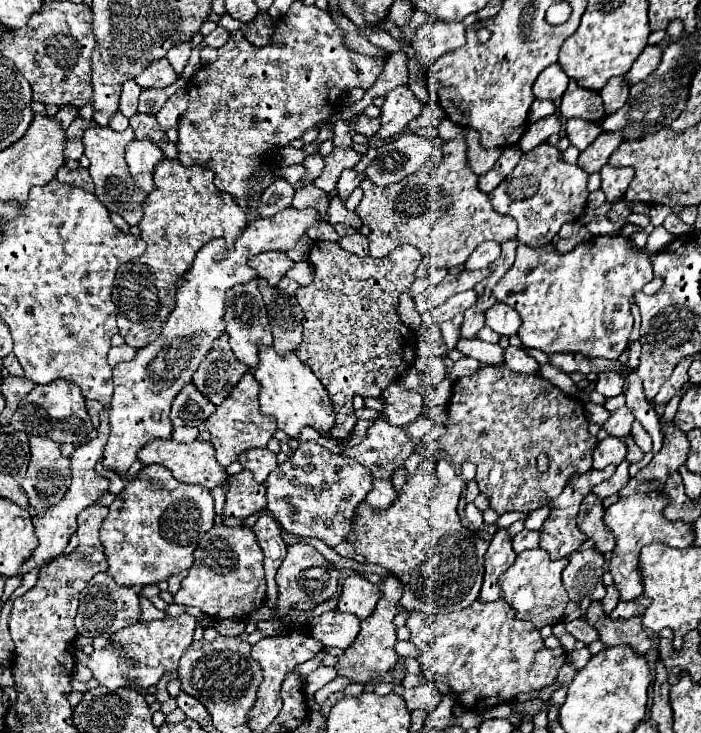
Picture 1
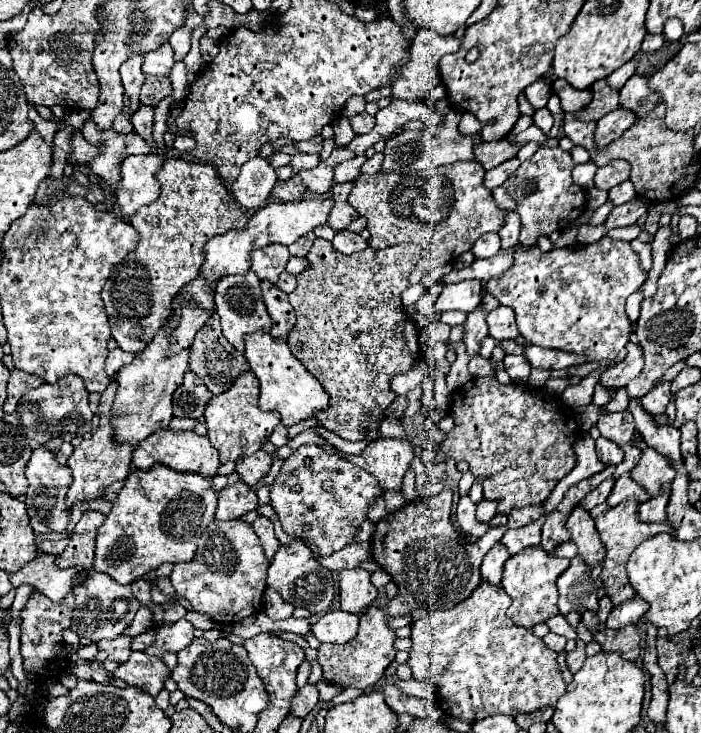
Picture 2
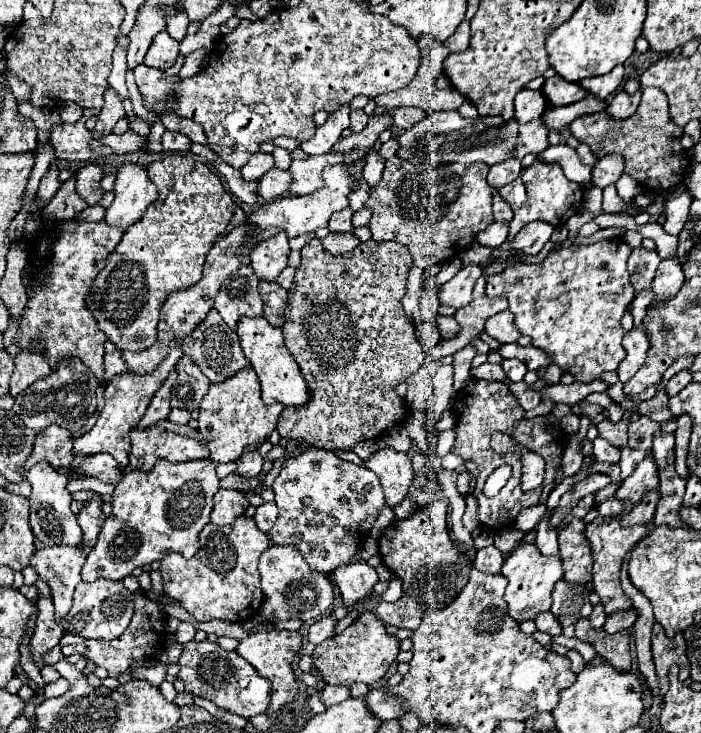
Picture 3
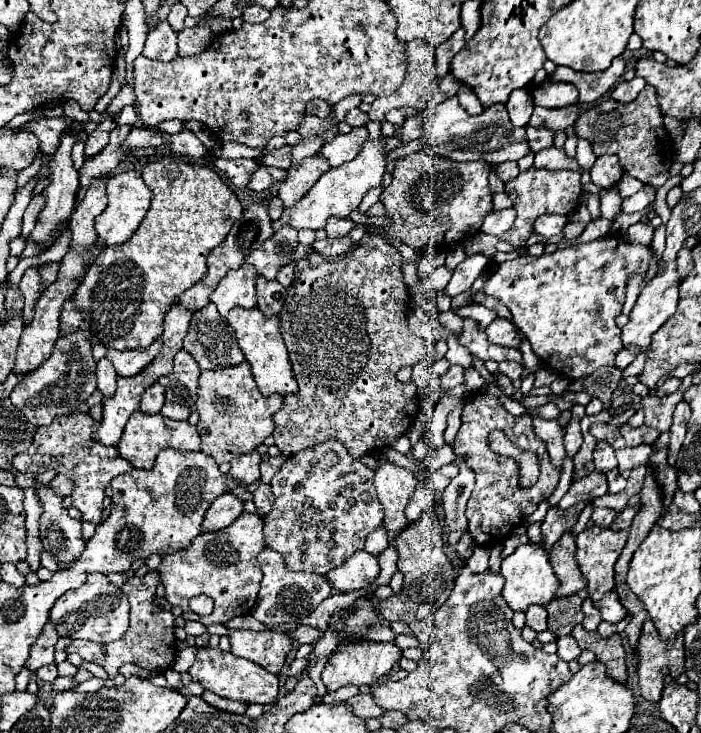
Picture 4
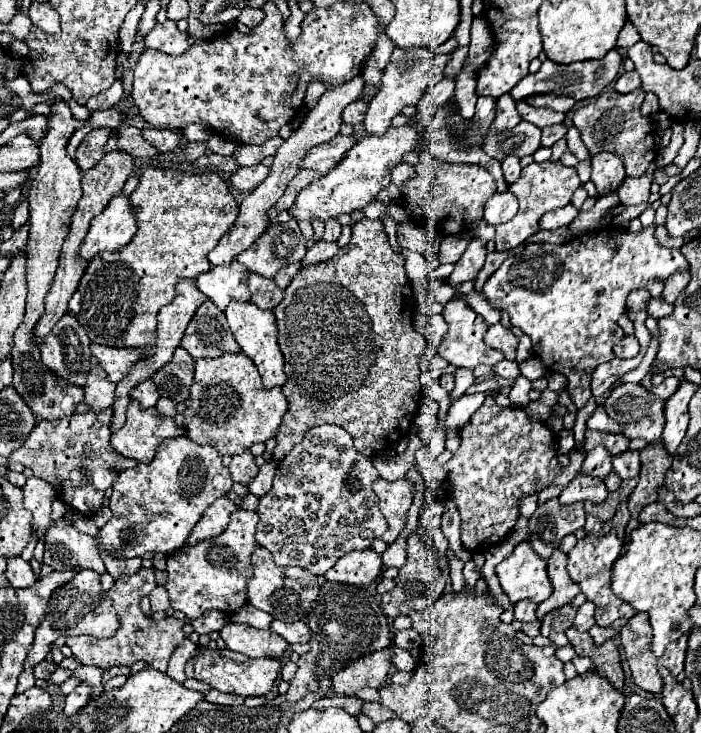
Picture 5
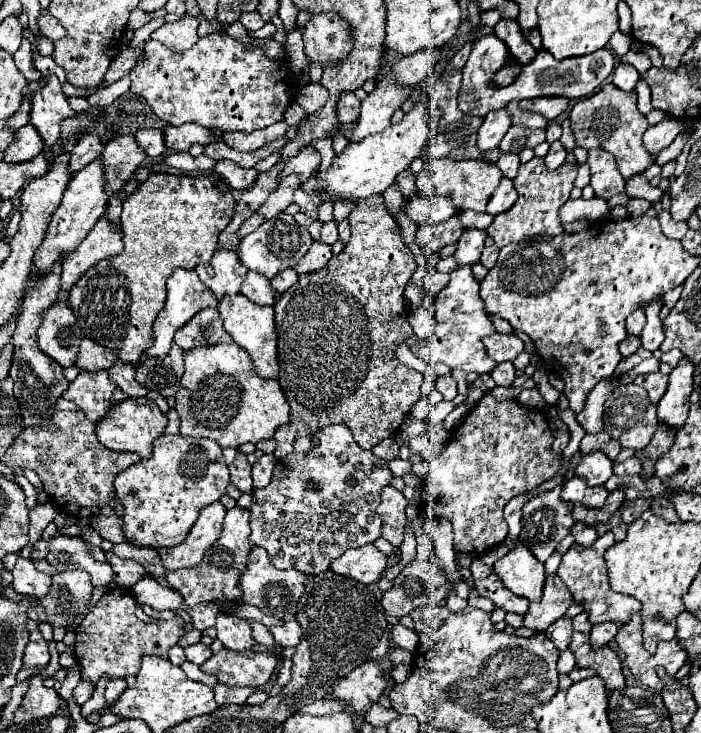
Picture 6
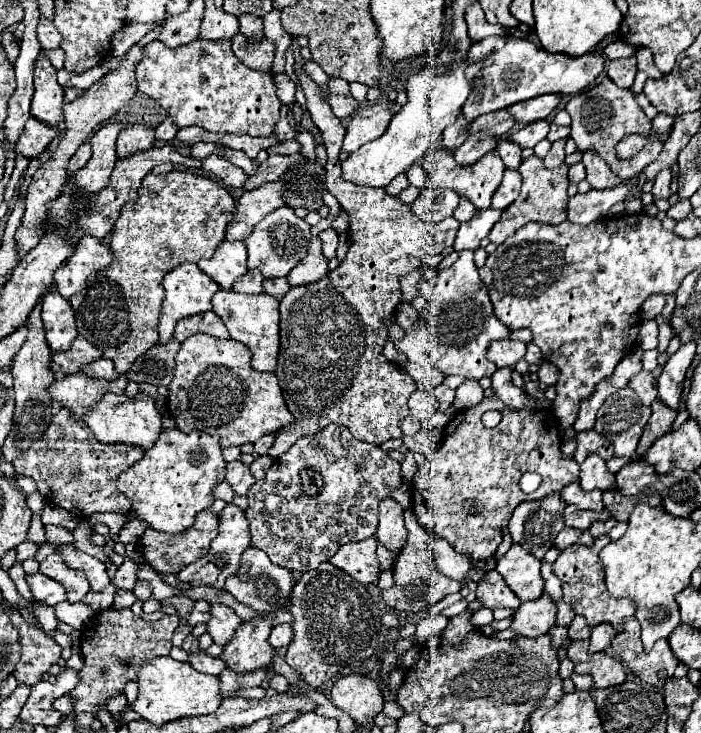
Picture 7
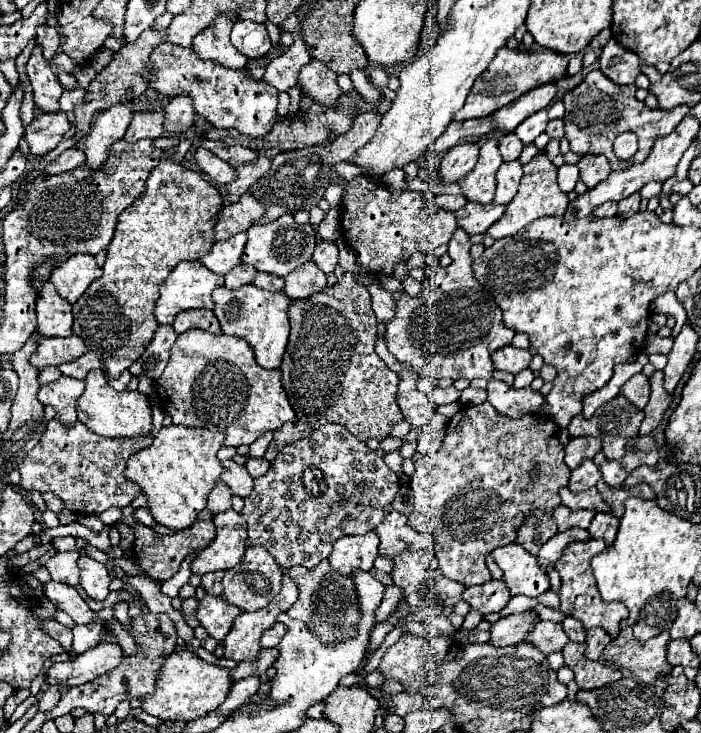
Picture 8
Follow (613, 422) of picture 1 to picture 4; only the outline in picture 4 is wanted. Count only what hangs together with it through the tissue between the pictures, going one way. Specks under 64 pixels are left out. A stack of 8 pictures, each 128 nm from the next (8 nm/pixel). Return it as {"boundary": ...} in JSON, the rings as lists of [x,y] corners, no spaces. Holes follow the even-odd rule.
{"boundary":[[[592,424],[590,434],[596,436],[596,440],[608,442],[612,448],[624,448],[624,438],[622,438],[620,430],[612,424]]]}

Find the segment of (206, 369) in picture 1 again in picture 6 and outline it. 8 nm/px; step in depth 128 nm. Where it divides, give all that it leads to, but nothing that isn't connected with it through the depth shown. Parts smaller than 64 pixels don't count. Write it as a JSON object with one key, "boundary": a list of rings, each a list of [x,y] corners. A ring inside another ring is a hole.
{"boundary":[[[204,308],[176,332],[174,342],[182,350],[192,350],[192,348],[200,348],[200,346],[214,346],[214,344],[222,344],[222,342],[232,342],[232,338],[224,330],[218,310]]]}

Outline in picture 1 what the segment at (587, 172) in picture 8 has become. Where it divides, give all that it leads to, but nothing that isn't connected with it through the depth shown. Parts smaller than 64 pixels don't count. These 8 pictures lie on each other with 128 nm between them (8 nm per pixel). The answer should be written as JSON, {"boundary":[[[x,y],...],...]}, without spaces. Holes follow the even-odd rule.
{"boundary":[[[604,166],[602,168],[602,190],[606,194],[608,202],[616,202],[620,198],[624,198],[632,176],[634,176],[634,168],[614,168],[614,166]]]}

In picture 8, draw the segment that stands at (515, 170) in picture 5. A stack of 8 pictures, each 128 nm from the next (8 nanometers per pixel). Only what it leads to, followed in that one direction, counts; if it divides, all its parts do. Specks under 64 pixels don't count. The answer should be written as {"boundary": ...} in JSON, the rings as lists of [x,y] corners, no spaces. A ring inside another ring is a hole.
{"boundary":[[[508,132],[508,134],[500,136],[498,148],[500,148],[500,154],[502,154],[504,162],[512,162],[512,160],[520,158],[520,152],[522,152],[524,144],[520,142],[520,138],[514,132]]]}

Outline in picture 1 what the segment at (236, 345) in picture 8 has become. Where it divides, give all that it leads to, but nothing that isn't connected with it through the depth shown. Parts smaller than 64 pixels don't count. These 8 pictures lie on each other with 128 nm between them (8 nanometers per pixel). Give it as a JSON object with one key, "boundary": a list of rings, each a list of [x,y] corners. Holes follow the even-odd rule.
{"boundary":[[[246,372],[242,376],[242,380],[236,384],[236,388],[232,390],[232,394],[206,420],[206,430],[212,436],[210,442],[216,448],[216,458],[222,466],[236,462],[244,450],[266,446],[268,440],[276,432],[276,420],[272,420],[272,416],[260,414],[260,410],[258,410],[258,392],[260,392],[260,384],[256,382],[256,378],[250,372]]]}

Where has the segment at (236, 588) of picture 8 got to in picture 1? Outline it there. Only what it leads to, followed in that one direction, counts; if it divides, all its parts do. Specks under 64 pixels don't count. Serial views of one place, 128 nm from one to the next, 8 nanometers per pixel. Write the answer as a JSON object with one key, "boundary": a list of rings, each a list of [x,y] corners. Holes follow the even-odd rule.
{"boundary":[[[296,542],[292,546],[288,546],[288,554],[282,562],[282,566],[278,568],[276,574],[276,584],[278,584],[278,604],[274,606],[272,614],[274,616],[286,616],[290,614],[292,606],[298,602],[316,602],[322,604],[326,600],[330,600],[336,592],[338,586],[338,568],[328,562],[312,544],[306,542]]]}

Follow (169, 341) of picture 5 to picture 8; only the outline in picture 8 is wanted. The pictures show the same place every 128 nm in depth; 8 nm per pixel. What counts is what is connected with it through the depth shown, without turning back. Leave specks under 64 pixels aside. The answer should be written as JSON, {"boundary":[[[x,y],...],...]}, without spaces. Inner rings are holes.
{"boundary":[[[180,262],[170,276],[160,286],[160,298],[154,308],[154,316],[158,324],[172,324],[174,316],[182,310],[194,310],[194,308],[214,308],[212,302],[212,290],[224,284],[224,276],[208,272],[208,268],[202,262]]]}

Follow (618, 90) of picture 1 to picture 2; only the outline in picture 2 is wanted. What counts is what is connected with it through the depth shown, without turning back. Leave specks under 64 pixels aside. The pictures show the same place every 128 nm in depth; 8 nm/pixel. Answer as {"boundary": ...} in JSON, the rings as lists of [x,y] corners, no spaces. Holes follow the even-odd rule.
{"boundary":[[[604,80],[596,82],[592,86],[592,90],[594,90],[594,100],[590,102],[588,108],[578,112],[576,116],[580,120],[596,120],[598,122],[602,116],[606,116],[608,112],[618,108],[618,90],[610,88],[608,82],[604,82]]]}

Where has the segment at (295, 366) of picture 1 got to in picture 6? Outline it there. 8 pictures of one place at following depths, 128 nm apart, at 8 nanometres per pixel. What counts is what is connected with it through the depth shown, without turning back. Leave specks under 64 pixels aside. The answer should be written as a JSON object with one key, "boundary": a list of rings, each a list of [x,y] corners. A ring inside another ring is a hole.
{"boundary":[[[236,294],[236,296],[226,296],[218,304],[220,316],[224,320],[226,332],[234,338],[238,346],[242,346],[254,360],[258,374],[262,378],[278,378],[280,366],[278,366],[278,356],[276,356],[276,324],[274,324],[274,308],[272,306],[256,306],[250,302],[246,296]]]}

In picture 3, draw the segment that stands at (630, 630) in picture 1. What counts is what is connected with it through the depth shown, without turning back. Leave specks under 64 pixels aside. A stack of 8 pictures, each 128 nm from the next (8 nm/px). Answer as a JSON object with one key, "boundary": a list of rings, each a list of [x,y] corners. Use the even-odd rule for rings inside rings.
{"boundary":[[[580,618],[576,622],[576,638],[590,642],[596,652],[608,660],[614,668],[628,672],[632,666],[632,654],[630,654],[630,632],[620,630],[616,634],[608,634],[602,628],[594,630],[588,622],[588,618]]]}

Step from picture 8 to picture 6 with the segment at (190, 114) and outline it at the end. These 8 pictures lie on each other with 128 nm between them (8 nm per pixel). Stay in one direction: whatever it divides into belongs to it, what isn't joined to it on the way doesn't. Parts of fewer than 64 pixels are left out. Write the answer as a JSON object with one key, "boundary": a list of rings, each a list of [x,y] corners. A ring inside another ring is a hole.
{"boundary":[[[138,130],[134,136],[136,136],[136,142],[140,144],[140,148],[144,148],[146,156],[150,156],[150,158],[156,158],[166,150],[162,130]]]}

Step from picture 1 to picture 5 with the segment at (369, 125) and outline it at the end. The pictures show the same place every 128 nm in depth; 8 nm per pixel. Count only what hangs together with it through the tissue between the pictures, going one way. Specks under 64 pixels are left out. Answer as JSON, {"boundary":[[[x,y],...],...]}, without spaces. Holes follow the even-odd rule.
{"boundary":[[[356,100],[352,104],[348,104],[342,112],[342,120],[350,126],[356,126],[356,124],[362,124],[364,120],[364,112],[366,112],[366,102],[362,100]]]}

